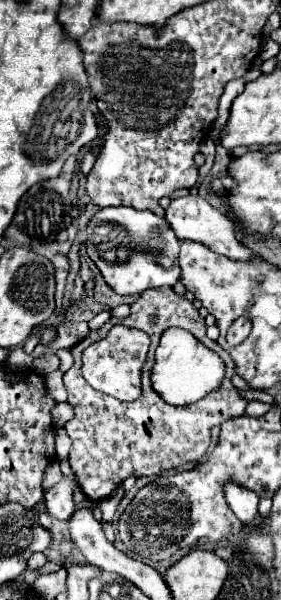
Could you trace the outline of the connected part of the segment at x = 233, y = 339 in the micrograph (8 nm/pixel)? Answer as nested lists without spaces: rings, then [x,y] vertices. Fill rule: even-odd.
[[[240,317],[229,327],[226,339],[230,347],[237,346],[250,334],[252,324],[249,319]]]

